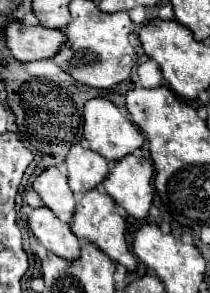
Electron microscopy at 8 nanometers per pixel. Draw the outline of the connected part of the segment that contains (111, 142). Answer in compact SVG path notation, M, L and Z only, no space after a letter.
M104 97L84 103L84 137L90 149L108 161L122 159L144 143L138 127Z

